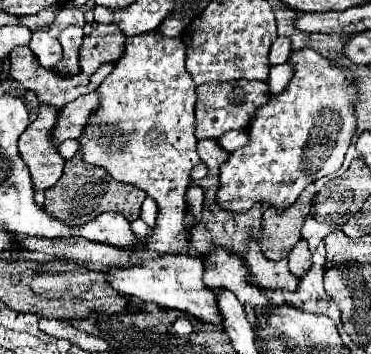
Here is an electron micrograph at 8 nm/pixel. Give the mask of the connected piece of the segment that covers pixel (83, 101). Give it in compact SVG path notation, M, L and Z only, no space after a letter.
M95 91L81 95L75 101L61 107L59 121L53 129L53 143L59 145L71 137L77 139L81 135L81 131L85 129L85 123L89 121L89 117L93 115L93 111L97 107L99 107L99 95Z

